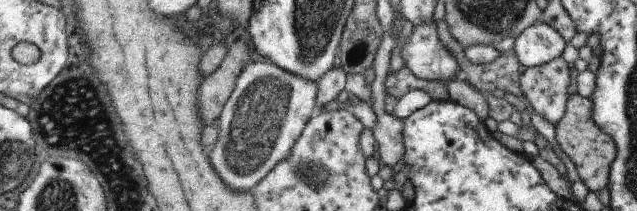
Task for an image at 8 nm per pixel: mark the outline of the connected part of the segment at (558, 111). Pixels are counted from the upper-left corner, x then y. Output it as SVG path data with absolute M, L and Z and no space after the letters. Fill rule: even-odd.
M558 57L546 65L527 69L522 76L522 88L527 102L531 103L530 110L538 114L541 119L547 120L549 124L553 124L554 127L566 114L565 102L568 102L569 86L571 86L571 68L562 57Z

